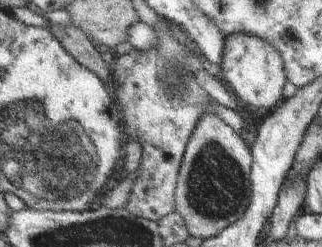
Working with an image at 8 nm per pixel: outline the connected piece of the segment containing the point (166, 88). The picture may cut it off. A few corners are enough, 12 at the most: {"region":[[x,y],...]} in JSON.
{"region":[[158,17],[159,44],[115,56],[125,142],[142,148],[126,209],[177,210],[197,122],[201,48]]}

